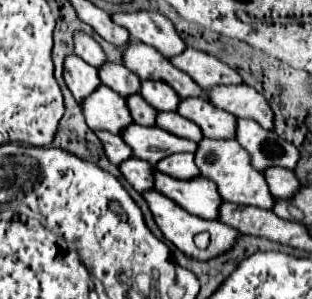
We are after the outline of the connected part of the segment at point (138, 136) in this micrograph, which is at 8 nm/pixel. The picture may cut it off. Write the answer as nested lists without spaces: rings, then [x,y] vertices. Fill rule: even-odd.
[[[139,124],[129,126],[127,130],[123,130],[123,140],[131,146],[133,156],[151,162],[153,166],[177,152],[195,152],[197,144],[185,138],[179,138],[175,134],[169,134],[167,130],[161,130],[157,126],[153,128],[145,128]]]

